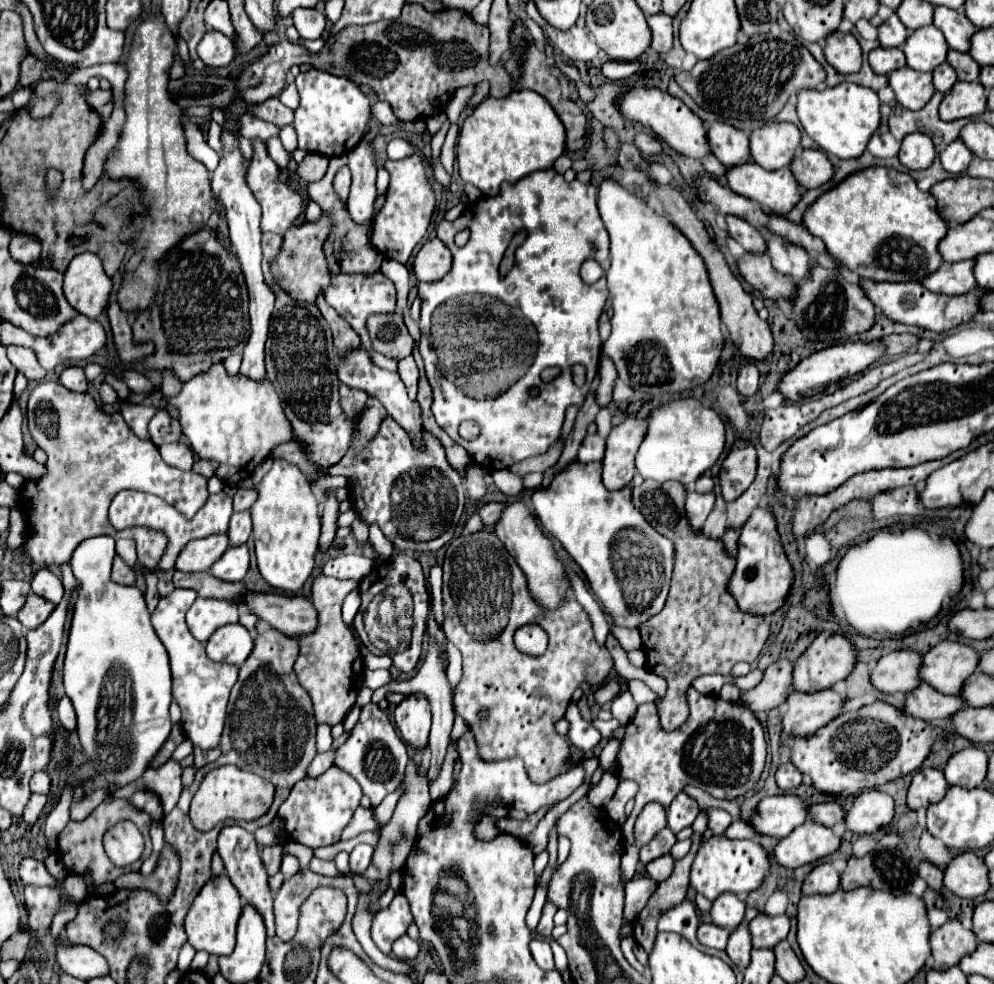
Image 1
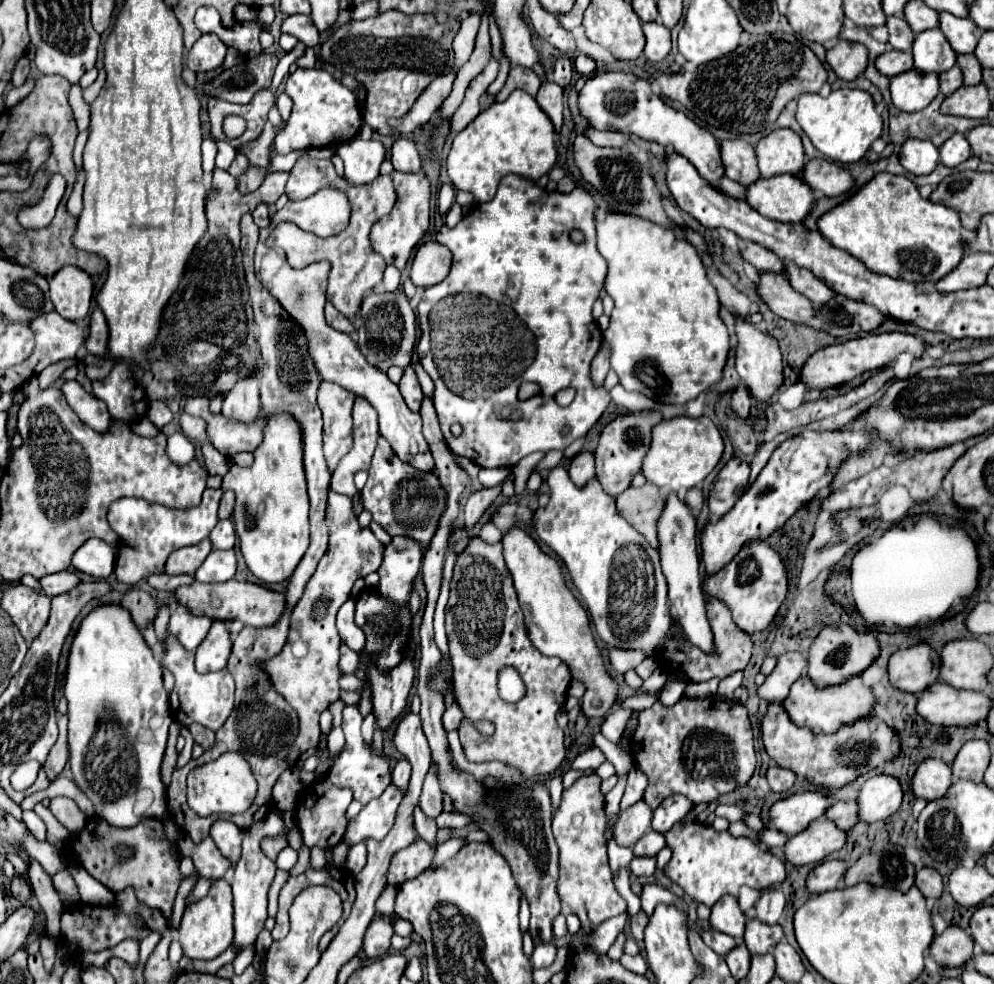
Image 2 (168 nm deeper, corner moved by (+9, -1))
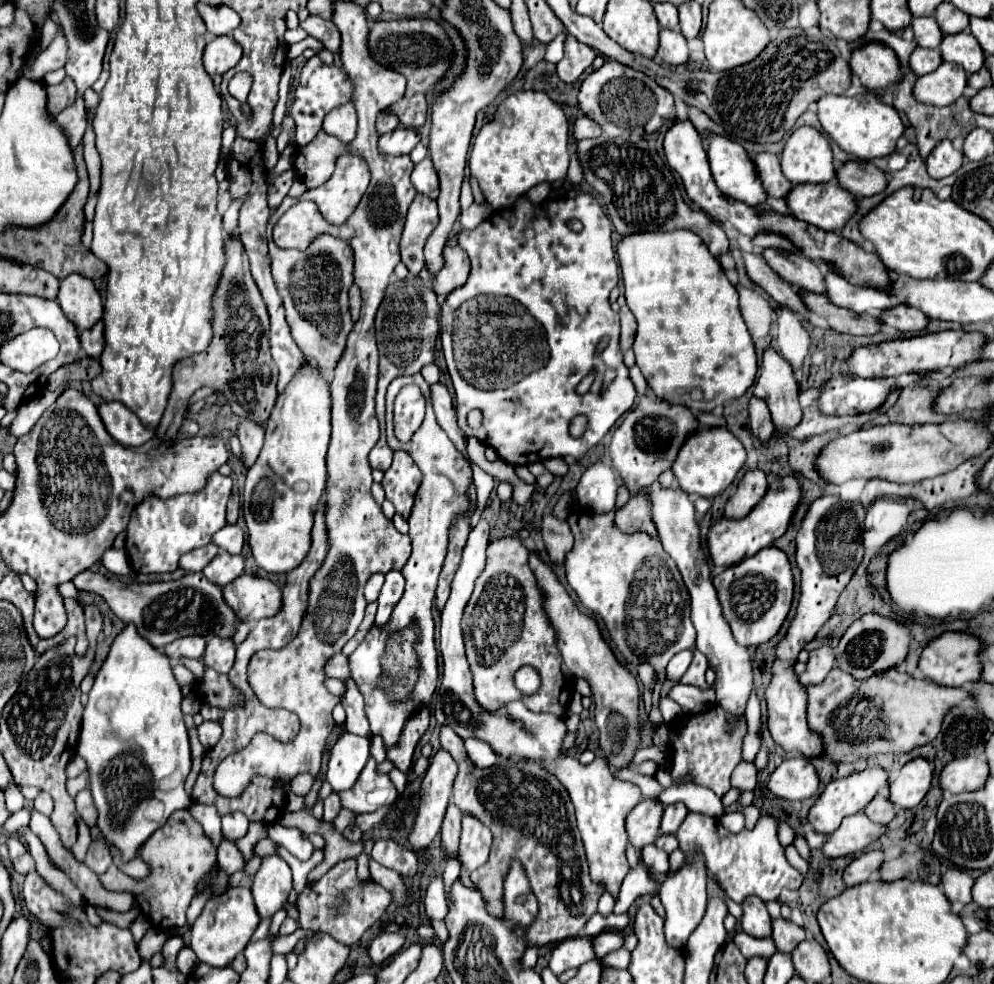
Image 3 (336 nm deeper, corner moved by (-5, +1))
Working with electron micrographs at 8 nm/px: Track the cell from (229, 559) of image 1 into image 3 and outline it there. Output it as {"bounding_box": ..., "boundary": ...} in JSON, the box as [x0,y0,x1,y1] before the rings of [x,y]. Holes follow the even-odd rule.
{"bounding_box":[202,551,244,585],"boundary":[[[220,551],[202,571],[210,583],[228,585],[244,573],[244,557]]]}

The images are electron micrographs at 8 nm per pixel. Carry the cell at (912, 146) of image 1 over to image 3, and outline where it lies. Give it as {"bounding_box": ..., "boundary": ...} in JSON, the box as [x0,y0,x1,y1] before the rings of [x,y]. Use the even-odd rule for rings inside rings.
{"bounding_box":[926,139,964,179],"boundary":[[[948,139],[940,141],[926,159],[928,175],[934,179],[952,175],[962,165],[962,157],[964,157],[962,151],[956,151]]]}

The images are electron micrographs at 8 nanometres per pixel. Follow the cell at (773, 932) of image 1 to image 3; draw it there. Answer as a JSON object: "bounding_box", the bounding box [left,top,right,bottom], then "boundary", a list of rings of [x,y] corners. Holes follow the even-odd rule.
{"bounding_box":[772,919,806,953],"boundary":[[[772,919],[772,939],[778,951],[790,953],[800,941],[806,939],[804,929],[788,919]]]}

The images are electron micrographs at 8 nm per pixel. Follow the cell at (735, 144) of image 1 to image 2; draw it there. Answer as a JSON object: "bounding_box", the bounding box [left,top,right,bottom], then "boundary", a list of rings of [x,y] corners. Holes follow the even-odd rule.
{"bounding_box":[720,139,760,187],"boundary":[[[734,139],[734,141],[720,141],[720,147],[722,147],[722,161],[728,179],[744,187],[760,179],[756,151],[750,143],[742,139]]]}

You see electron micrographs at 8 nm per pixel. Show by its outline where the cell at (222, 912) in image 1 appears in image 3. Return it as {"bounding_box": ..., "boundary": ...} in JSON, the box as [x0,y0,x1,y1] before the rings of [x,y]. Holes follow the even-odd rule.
{"bounding_box":[190,887,260,967],"boundary":[[[230,887],[224,893],[212,897],[204,905],[200,917],[194,921],[192,931],[190,931],[190,935],[192,935],[190,947],[202,963],[212,965],[212,967],[226,967],[232,963],[232,959],[238,953],[244,951],[244,947],[248,945],[258,923],[260,923],[260,917],[256,913],[250,889],[248,887]]]}

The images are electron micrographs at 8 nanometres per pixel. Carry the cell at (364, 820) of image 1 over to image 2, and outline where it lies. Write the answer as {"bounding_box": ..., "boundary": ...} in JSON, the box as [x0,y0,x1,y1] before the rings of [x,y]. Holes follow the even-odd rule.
{"bounding_box":[344,785,402,843],"boundary":[[[388,785],[388,789],[382,793],[382,797],[372,799],[350,823],[344,835],[344,841],[348,843],[360,843],[366,839],[384,839],[388,831],[392,829],[396,809],[400,805],[402,791],[396,785]]]}

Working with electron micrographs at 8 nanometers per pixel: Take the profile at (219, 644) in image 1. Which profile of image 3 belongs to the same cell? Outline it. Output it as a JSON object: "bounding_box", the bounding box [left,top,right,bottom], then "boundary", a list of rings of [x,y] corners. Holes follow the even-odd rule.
{"bounding_box":[206,637,236,673],"boundary":[[[212,637],[206,645],[206,665],[218,673],[228,673],[234,665],[236,645],[232,639]]]}

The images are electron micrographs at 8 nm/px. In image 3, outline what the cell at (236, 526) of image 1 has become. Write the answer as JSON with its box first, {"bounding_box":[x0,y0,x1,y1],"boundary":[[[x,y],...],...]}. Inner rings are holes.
{"bounding_box":[212,525,244,553],"boundary":[[[226,525],[218,533],[214,533],[212,543],[228,553],[240,553],[244,547],[244,533],[238,525]]]}

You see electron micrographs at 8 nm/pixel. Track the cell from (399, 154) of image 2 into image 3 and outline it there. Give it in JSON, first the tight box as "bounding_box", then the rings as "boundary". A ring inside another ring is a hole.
{"bounding_box":[412,157,438,199],"boundary":[[[426,157],[422,163],[418,163],[412,171],[412,183],[416,187],[416,191],[436,199],[438,197],[438,175],[436,175],[436,169],[432,165],[432,161]]]}

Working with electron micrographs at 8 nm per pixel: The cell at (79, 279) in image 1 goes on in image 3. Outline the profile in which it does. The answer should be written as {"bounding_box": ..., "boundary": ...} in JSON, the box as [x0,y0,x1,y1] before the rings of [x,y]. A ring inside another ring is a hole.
{"bounding_box":[58,273,102,331],"boundary":[[[78,273],[60,283],[58,303],[64,315],[74,321],[80,331],[90,329],[98,319],[102,319],[102,299],[94,281],[78,277]]]}

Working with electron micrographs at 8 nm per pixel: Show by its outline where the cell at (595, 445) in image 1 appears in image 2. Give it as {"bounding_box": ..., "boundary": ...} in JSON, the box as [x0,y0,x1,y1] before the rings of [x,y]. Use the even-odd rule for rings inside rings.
{"bounding_box":[570,451,596,487],"boundary":[[[580,451],[570,463],[570,479],[576,487],[584,487],[590,479],[596,477],[594,471],[594,455],[590,451]]]}

